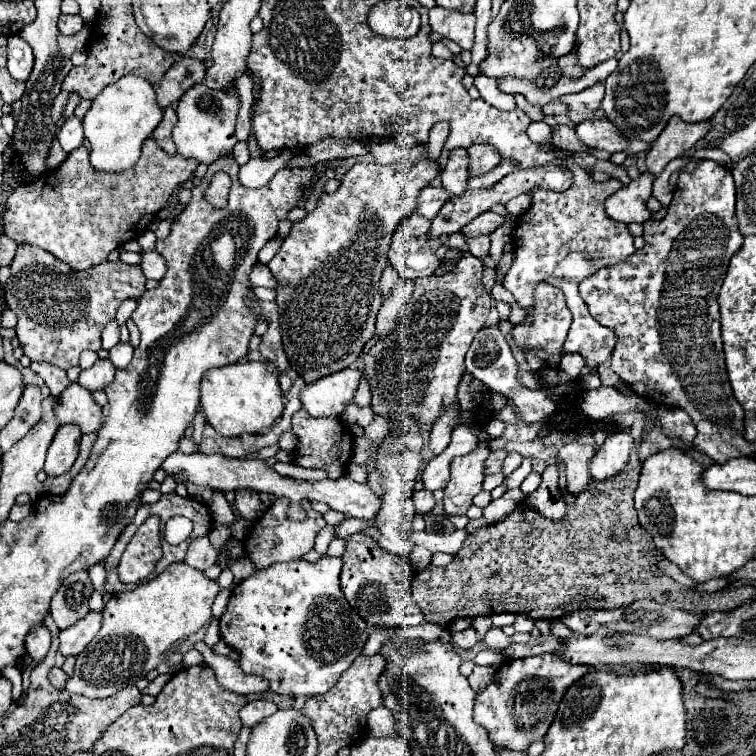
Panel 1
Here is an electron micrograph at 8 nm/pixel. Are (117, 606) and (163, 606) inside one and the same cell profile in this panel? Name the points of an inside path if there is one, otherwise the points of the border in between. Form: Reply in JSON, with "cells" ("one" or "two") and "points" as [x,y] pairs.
{"cells":"one","points":[[140,607]]}

